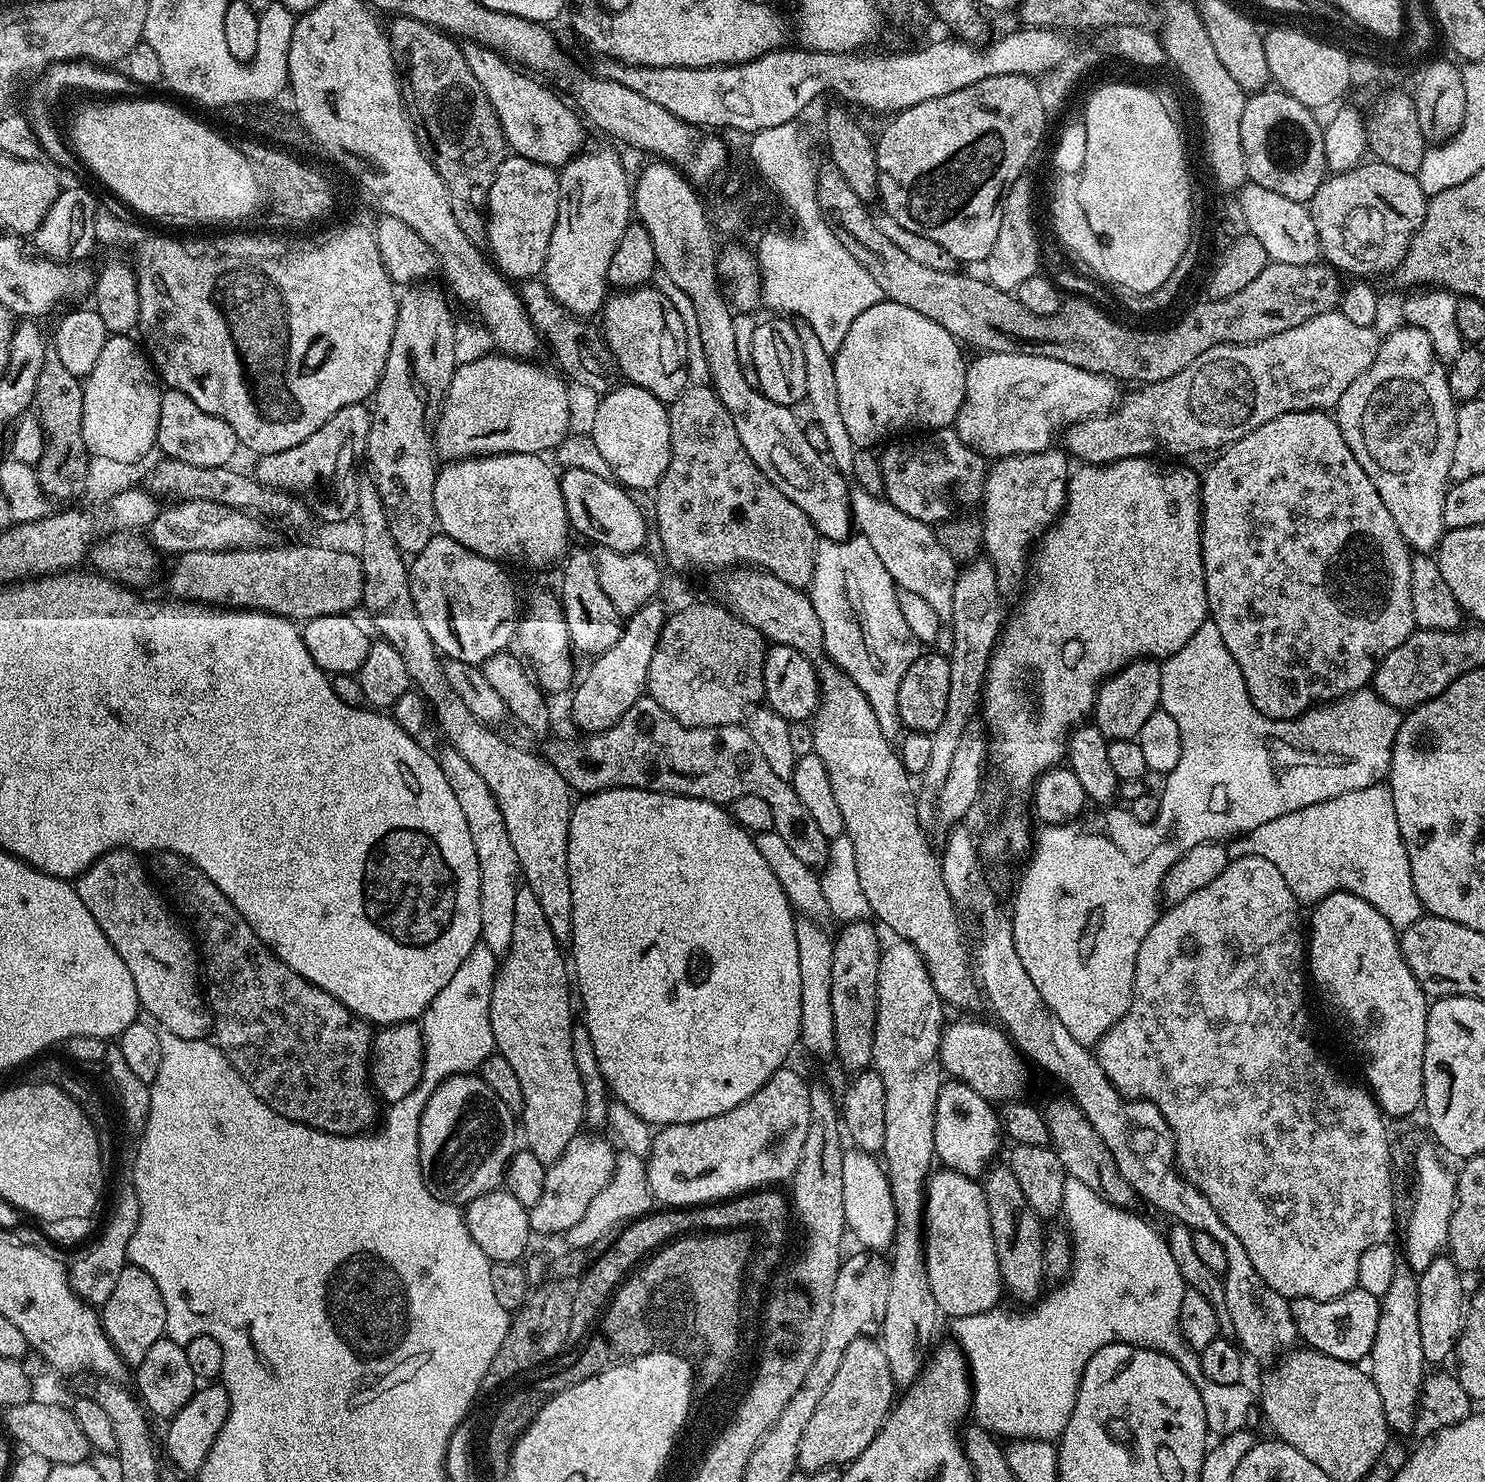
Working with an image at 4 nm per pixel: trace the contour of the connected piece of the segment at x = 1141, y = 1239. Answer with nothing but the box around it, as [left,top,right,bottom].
[951,1179,1186,1441]

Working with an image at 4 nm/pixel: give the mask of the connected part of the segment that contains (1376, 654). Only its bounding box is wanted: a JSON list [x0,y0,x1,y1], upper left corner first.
[1200,410,1417,720]

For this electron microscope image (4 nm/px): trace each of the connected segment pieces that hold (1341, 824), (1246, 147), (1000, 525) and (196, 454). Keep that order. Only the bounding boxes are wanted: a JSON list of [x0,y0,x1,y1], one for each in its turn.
[[1226,783,1422,930],[1242,90,1329,204],[982,446,1069,602],[155,388,242,468]]

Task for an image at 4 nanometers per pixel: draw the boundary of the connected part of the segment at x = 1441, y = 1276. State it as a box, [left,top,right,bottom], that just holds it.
[1418,1255,1466,1366]

